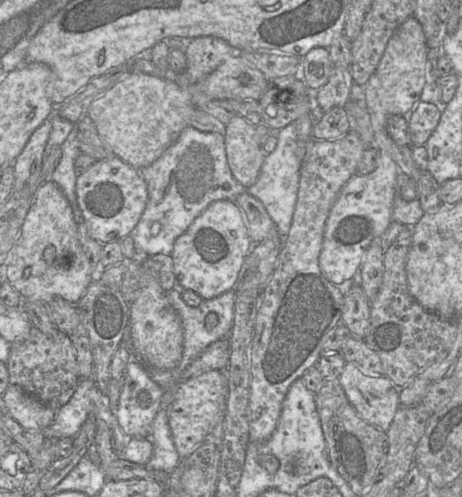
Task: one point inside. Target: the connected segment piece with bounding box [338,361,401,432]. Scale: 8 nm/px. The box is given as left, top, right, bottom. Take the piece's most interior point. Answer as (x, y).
(375, 398)

